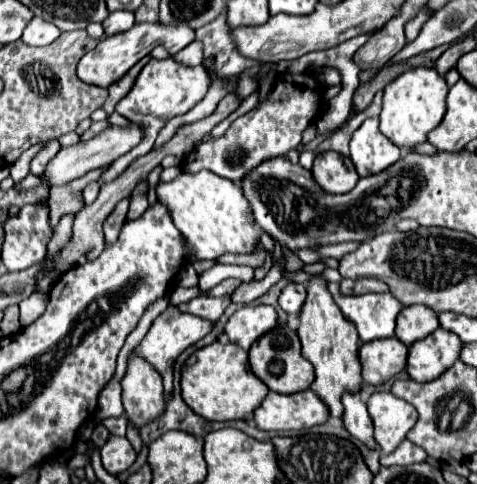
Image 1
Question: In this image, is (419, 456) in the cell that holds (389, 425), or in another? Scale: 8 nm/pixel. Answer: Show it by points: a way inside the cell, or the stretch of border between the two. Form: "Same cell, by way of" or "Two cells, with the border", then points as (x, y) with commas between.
Two cells, with the border (382, 454), (391, 454), (406, 439)

